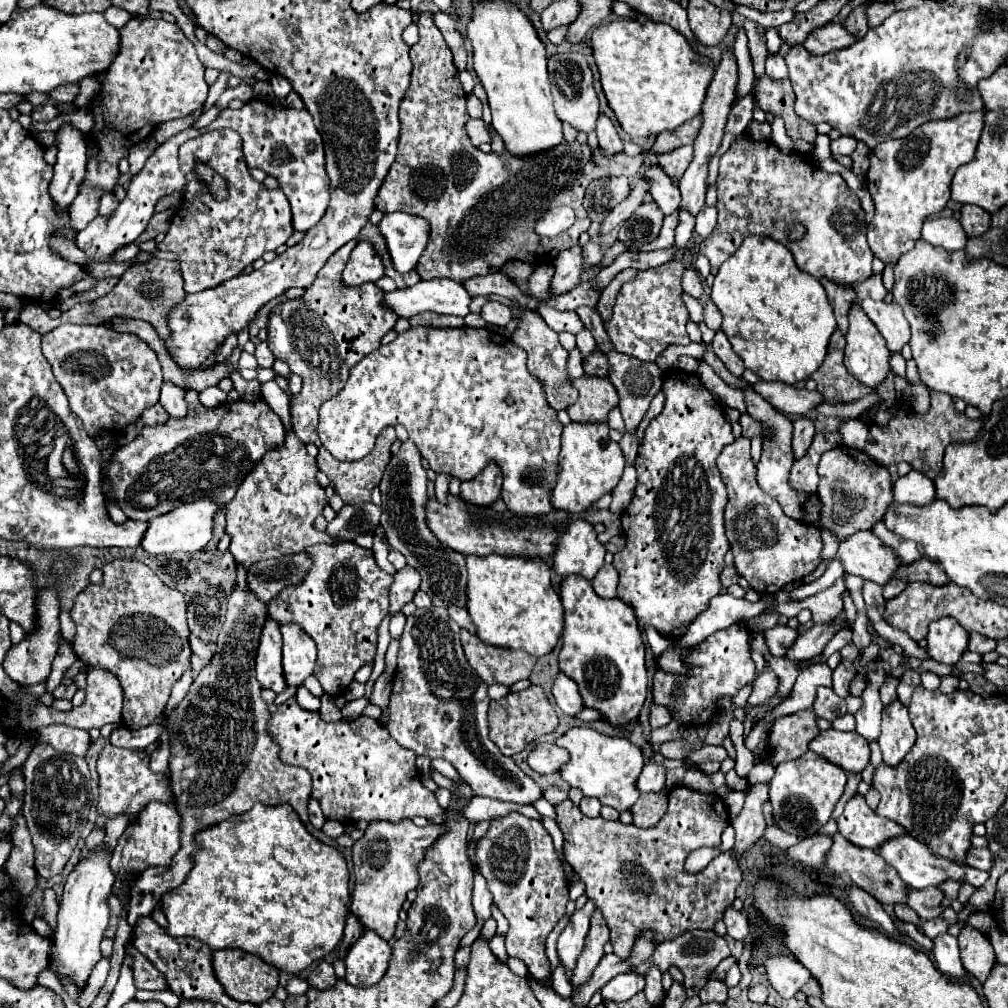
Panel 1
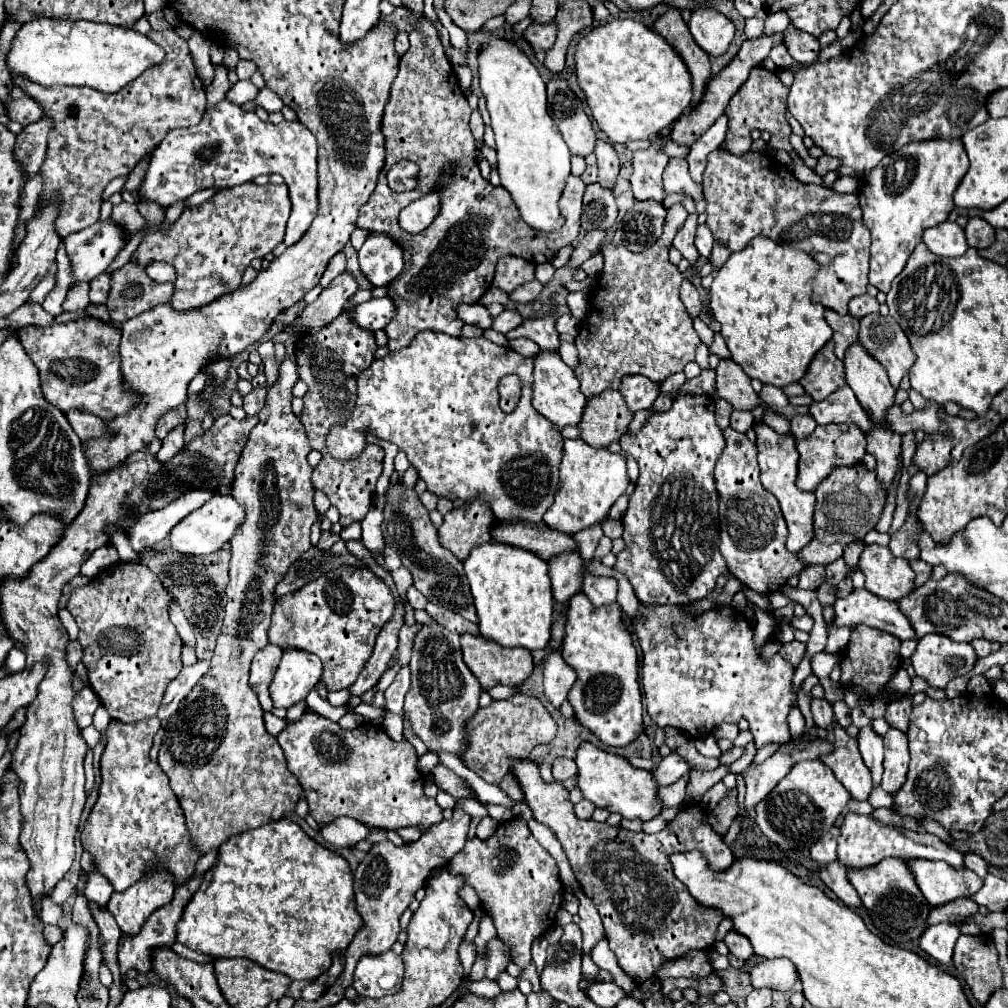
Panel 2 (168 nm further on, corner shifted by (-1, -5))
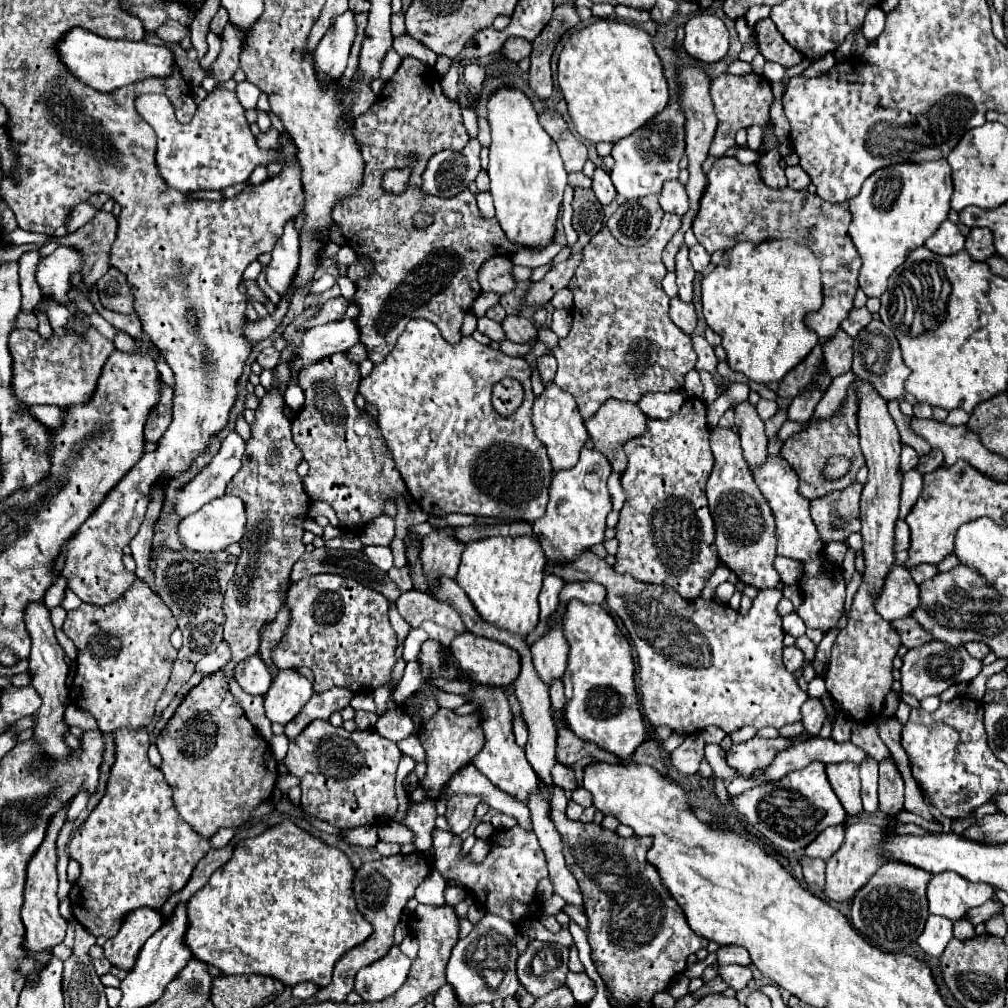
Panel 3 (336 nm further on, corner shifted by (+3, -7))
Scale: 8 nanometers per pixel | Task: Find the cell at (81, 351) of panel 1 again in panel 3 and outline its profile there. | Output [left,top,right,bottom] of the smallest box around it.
[9,321,113,405]

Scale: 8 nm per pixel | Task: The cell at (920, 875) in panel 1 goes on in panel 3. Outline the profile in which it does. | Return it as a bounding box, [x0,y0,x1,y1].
[927,873,993,921]

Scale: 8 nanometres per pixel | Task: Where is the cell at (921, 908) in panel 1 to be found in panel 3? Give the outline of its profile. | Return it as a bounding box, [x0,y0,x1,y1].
[967,901,1001,925]

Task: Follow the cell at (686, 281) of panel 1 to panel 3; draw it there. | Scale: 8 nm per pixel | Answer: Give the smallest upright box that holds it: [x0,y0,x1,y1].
[669,297,697,335]

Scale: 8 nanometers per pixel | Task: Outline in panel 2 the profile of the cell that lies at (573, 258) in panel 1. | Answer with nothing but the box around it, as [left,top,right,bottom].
[507,303,559,349]

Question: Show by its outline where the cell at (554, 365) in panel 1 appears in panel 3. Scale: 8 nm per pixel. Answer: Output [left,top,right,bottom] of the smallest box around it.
[533,383,589,473]

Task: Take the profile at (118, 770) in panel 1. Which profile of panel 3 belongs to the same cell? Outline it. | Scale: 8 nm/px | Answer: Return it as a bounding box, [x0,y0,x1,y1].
[69,729,207,937]

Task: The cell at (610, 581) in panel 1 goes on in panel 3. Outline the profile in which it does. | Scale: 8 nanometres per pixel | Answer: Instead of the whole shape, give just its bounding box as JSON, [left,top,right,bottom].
[559,581,605,605]

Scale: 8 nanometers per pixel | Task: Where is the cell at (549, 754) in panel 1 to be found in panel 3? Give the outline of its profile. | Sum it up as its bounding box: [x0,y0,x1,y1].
[551,763,577,791]

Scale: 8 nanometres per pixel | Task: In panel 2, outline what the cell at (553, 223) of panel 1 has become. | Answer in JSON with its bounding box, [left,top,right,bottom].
[479,37,571,233]

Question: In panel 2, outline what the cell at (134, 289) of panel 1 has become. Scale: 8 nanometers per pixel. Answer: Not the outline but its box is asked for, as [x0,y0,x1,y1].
[107,259,173,325]

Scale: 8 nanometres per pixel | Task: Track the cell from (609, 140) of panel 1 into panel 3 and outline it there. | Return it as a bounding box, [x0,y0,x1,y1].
[593,169,617,205]

